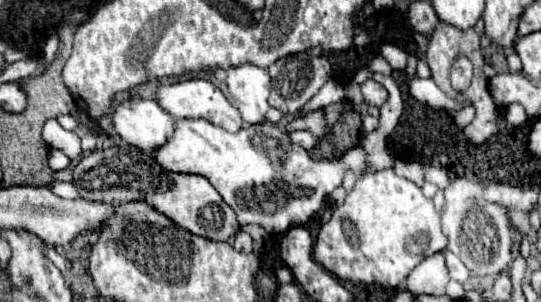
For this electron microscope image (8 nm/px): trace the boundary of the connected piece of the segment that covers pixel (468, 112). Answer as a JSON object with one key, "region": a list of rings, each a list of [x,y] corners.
{"region":[[[468,106],[468,108],[460,110],[460,112],[448,112],[448,114],[454,118],[454,122],[456,122],[460,128],[466,128],[466,126],[472,122],[472,118],[474,118],[474,108]]]}

